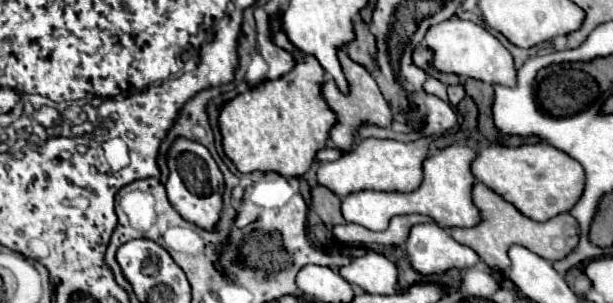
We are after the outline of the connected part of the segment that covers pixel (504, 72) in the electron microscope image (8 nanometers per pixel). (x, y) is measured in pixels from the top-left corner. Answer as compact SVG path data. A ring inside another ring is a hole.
M456 16L430 26L424 34L424 46L434 52L432 66L440 72L452 72L458 76L476 78L488 84L502 84L514 86L516 84L516 70L512 62L512 54L500 44L500 40L490 34L484 26L478 26L470 20L460 20Z

